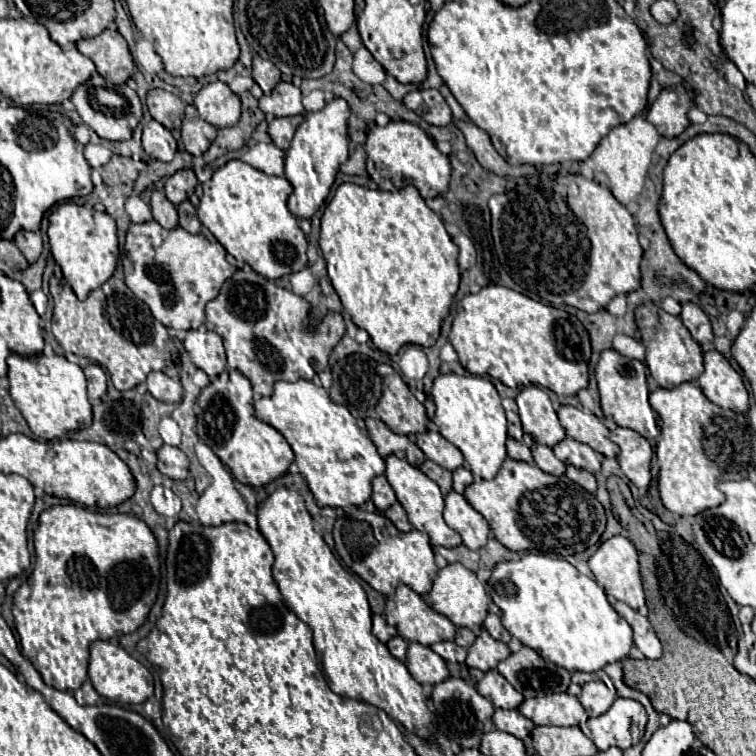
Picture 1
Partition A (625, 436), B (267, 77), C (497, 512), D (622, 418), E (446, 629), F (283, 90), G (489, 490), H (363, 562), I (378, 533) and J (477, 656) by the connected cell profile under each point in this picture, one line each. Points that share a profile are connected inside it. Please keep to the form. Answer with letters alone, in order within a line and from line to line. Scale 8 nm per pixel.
A
B
C G
D
E
F
H I
J

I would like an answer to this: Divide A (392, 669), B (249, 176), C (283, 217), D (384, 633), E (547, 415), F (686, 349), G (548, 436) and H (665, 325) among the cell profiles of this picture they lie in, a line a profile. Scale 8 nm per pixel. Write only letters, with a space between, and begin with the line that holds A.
A
B C
D
E G
F H

